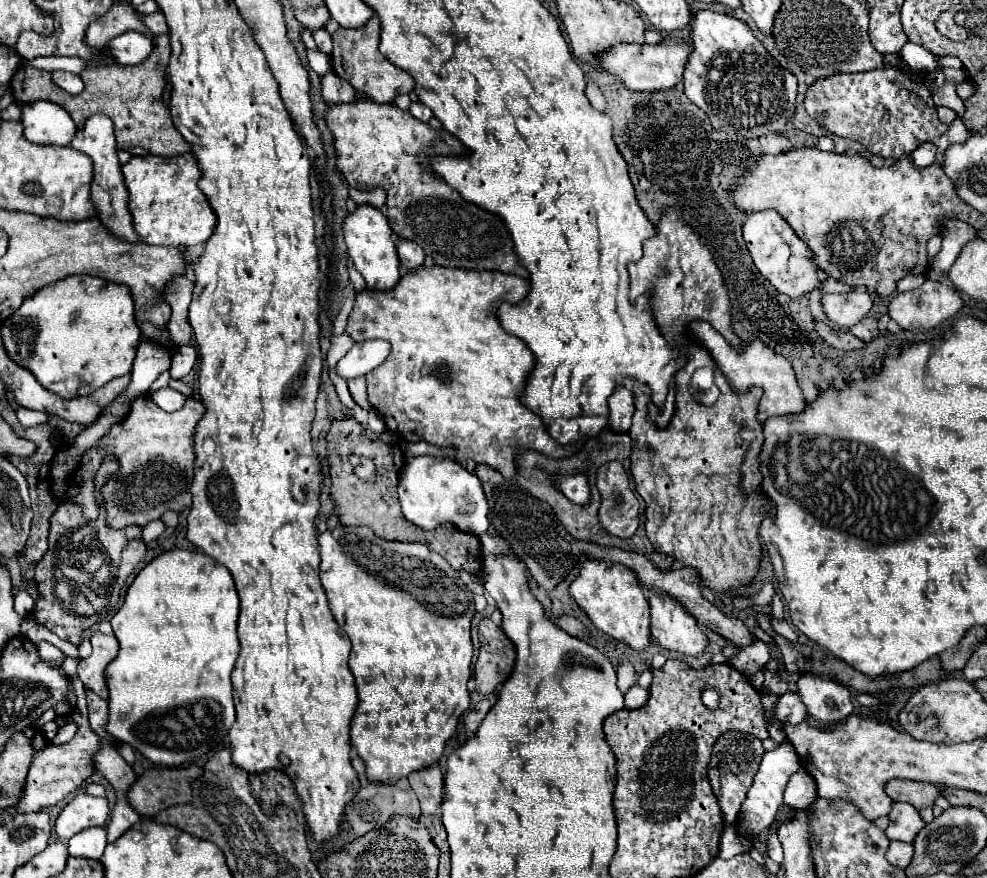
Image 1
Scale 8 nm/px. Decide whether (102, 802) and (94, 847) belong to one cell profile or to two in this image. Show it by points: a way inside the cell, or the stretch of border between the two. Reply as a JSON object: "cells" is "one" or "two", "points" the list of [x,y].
{"cells":"two","points":[[66,843],[76,833],[82,831],[82,829],[87,829],[88,827],[95,826],[105,826]]}

